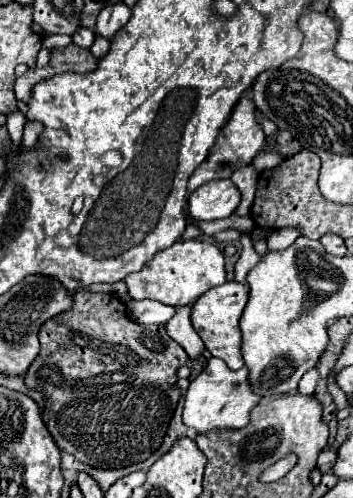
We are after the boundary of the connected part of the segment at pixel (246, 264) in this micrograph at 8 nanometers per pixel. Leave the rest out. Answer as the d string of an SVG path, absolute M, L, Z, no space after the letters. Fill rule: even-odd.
M241 232L240 235L243 252L241 252L241 258L239 258L239 260L237 260L237 264L235 264L235 278L233 278L233 280L235 280L235 282L239 282L239 284L245 284L245 276L247 276L249 268L259 260L259 256L257 256L257 252L253 250L250 235L245 232Z

